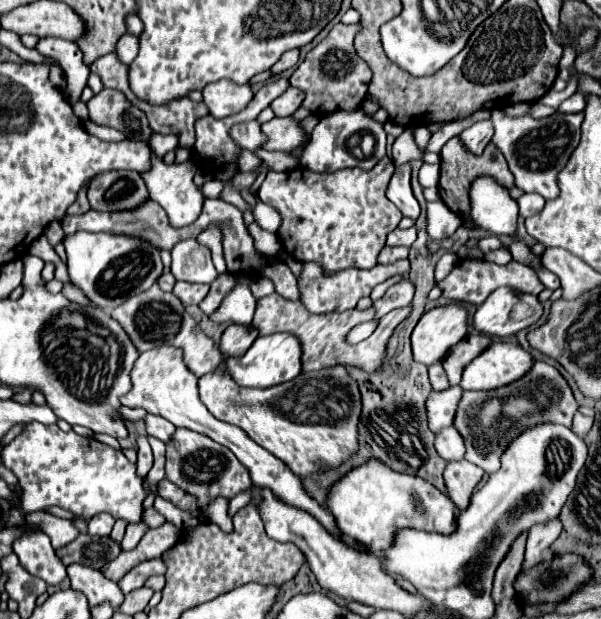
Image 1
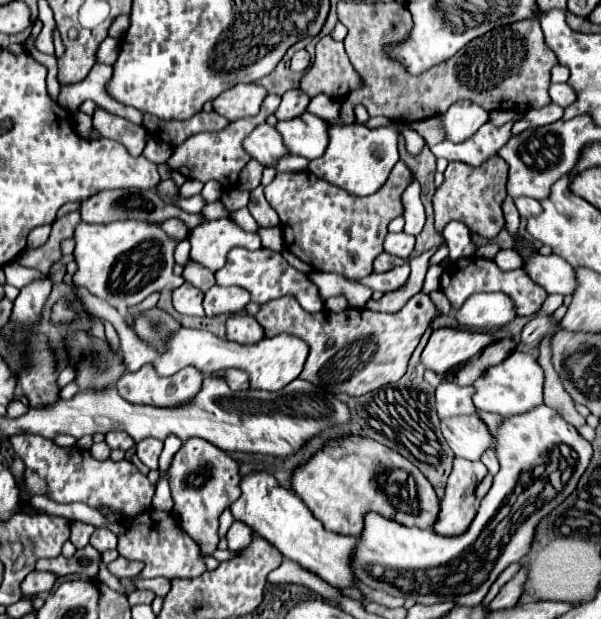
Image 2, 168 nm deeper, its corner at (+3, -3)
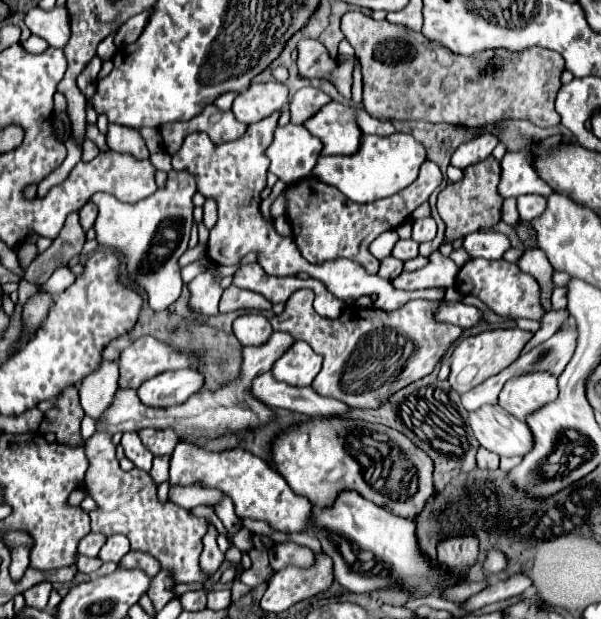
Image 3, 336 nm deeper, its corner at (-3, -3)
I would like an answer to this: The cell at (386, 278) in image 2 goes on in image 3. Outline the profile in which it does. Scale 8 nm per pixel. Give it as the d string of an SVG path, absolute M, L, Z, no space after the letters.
M439 251L431 253L429 265L417 271L401 273L399 277L391 279L391 285L395 289L415 291L415 289L429 289L429 287L453 287L459 267L449 259L443 257Z

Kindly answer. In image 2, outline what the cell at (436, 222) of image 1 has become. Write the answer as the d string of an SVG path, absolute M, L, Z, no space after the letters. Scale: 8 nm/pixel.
M451 221L449 227L443 229L443 237L445 237L445 245L451 251L449 257L453 261L463 259L463 257L473 257L477 251L477 245L473 243L471 231L459 221Z

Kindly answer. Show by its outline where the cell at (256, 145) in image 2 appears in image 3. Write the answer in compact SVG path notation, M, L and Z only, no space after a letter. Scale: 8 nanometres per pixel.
M303 125L277 127L267 157L271 161L269 171L275 173L283 183L295 183L311 177L321 151L321 141L313 137Z

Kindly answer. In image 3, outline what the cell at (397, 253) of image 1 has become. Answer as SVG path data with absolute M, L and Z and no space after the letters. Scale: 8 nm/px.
M389 255L389 257L385 257L383 261L381 261L381 269L379 269L379 277L381 279L395 279L399 273L403 271L403 261L399 261L399 259L395 259L393 255Z

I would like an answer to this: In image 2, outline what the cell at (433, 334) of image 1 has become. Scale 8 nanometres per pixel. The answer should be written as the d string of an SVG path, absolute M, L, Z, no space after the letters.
M437 329L433 331L423 355L421 363L441 375L445 379L455 367L467 363L471 357L479 355L485 347L493 345L497 339L489 333L479 331L463 331L463 329Z

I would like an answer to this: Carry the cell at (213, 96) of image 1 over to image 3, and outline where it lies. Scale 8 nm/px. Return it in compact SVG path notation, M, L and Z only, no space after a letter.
M279 81L253 83L249 89L235 97L231 111L241 123L257 123L259 119L265 119L273 111L281 109L287 97L287 87Z

